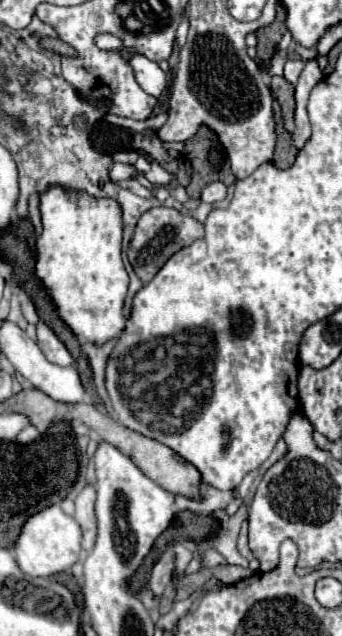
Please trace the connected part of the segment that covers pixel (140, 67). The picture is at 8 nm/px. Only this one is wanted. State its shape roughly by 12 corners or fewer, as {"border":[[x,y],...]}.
{"border":[[133,55],[137,83],[159,97],[167,89],[167,75],[157,63]]}

